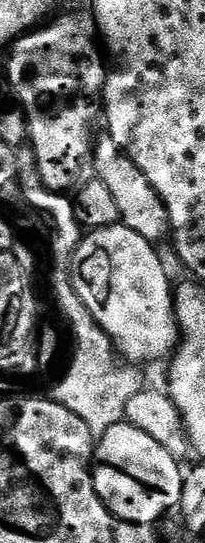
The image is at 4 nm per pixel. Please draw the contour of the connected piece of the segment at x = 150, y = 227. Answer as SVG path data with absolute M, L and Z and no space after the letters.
M109 134L100 135L97 136L92 147L93 174L100 181L104 181L105 188L116 200L121 226L132 229L132 233L140 233L140 237L144 237L152 244L161 244L170 235L168 209L164 205L164 201L156 193L156 189L152 189L148 177L144 177L144 173L140 173L140 169L136 169L136 165L131 159L118 148L116 141L111 139Z

